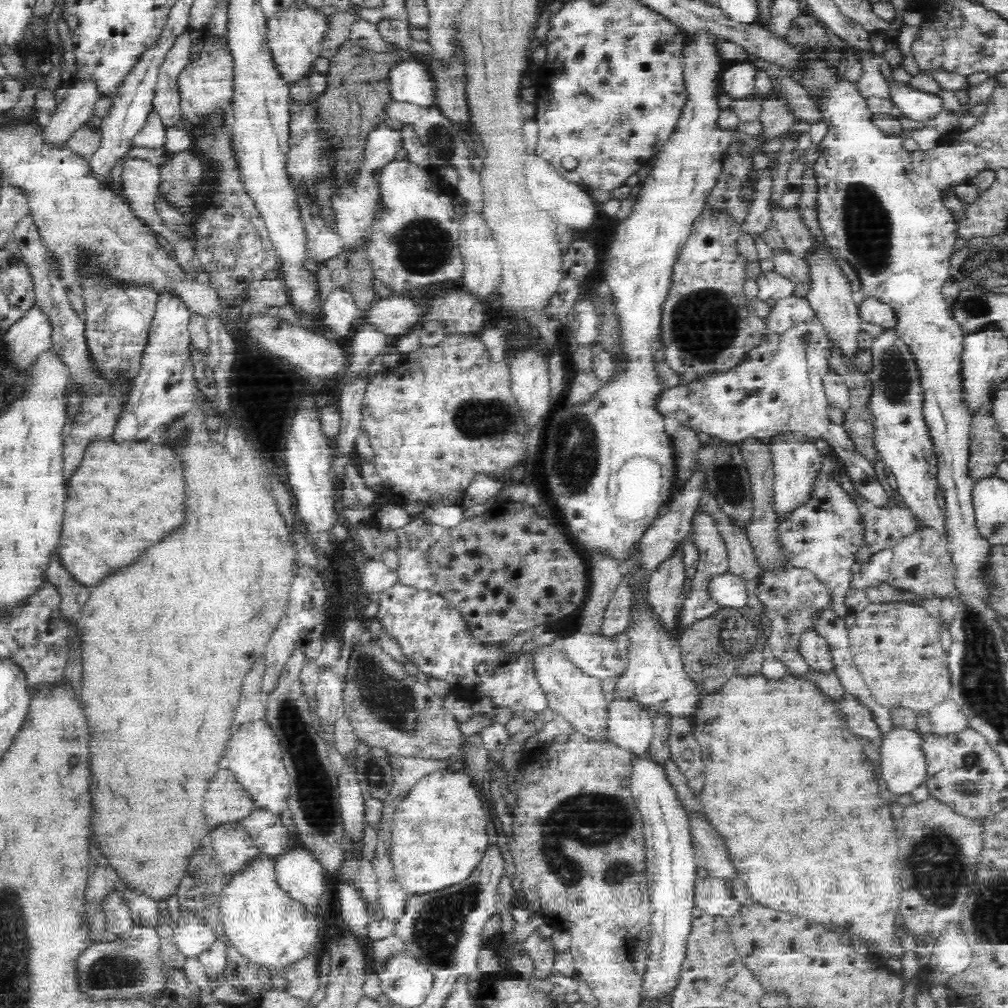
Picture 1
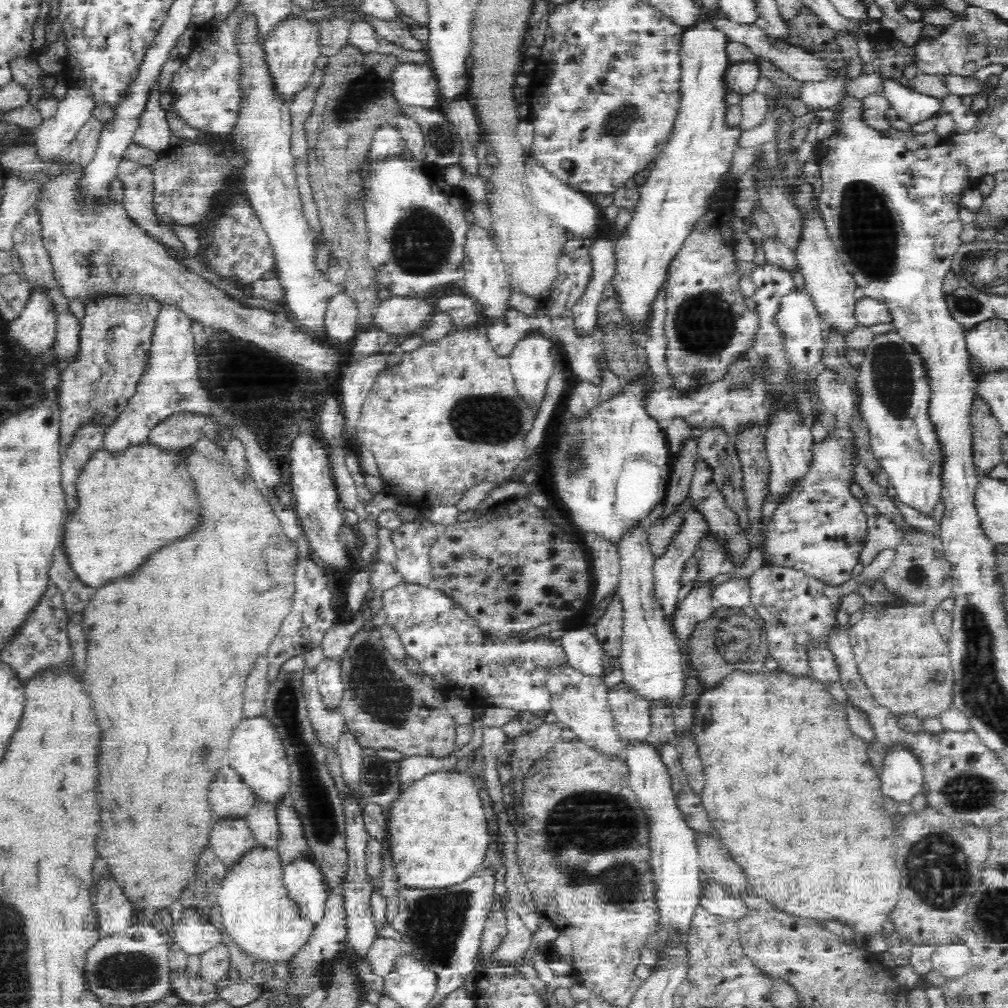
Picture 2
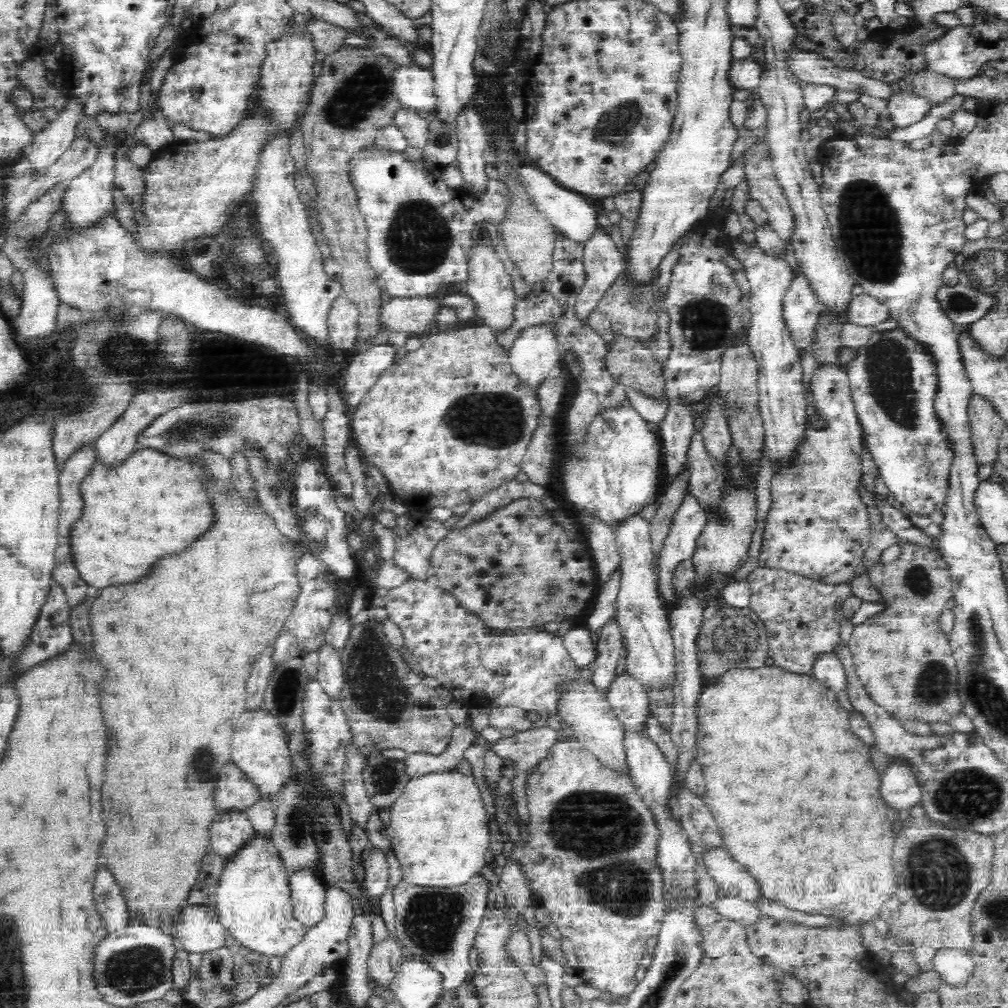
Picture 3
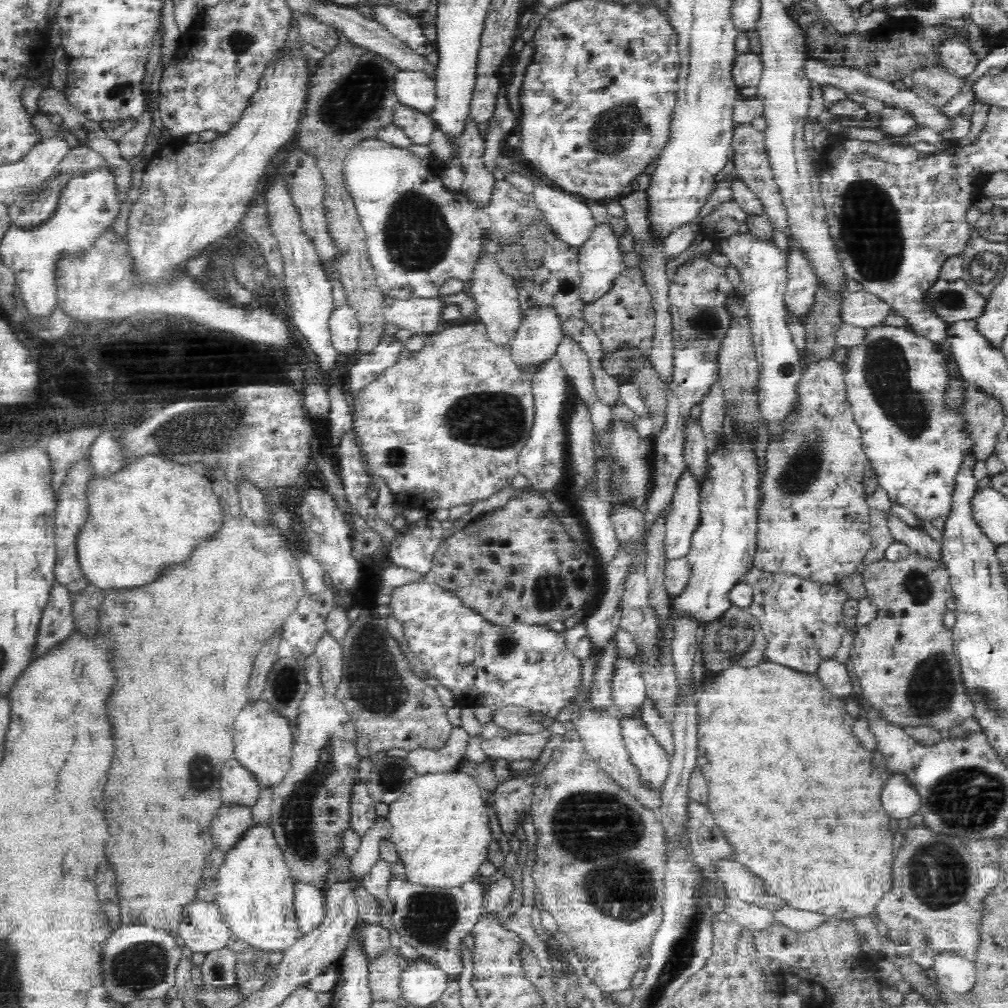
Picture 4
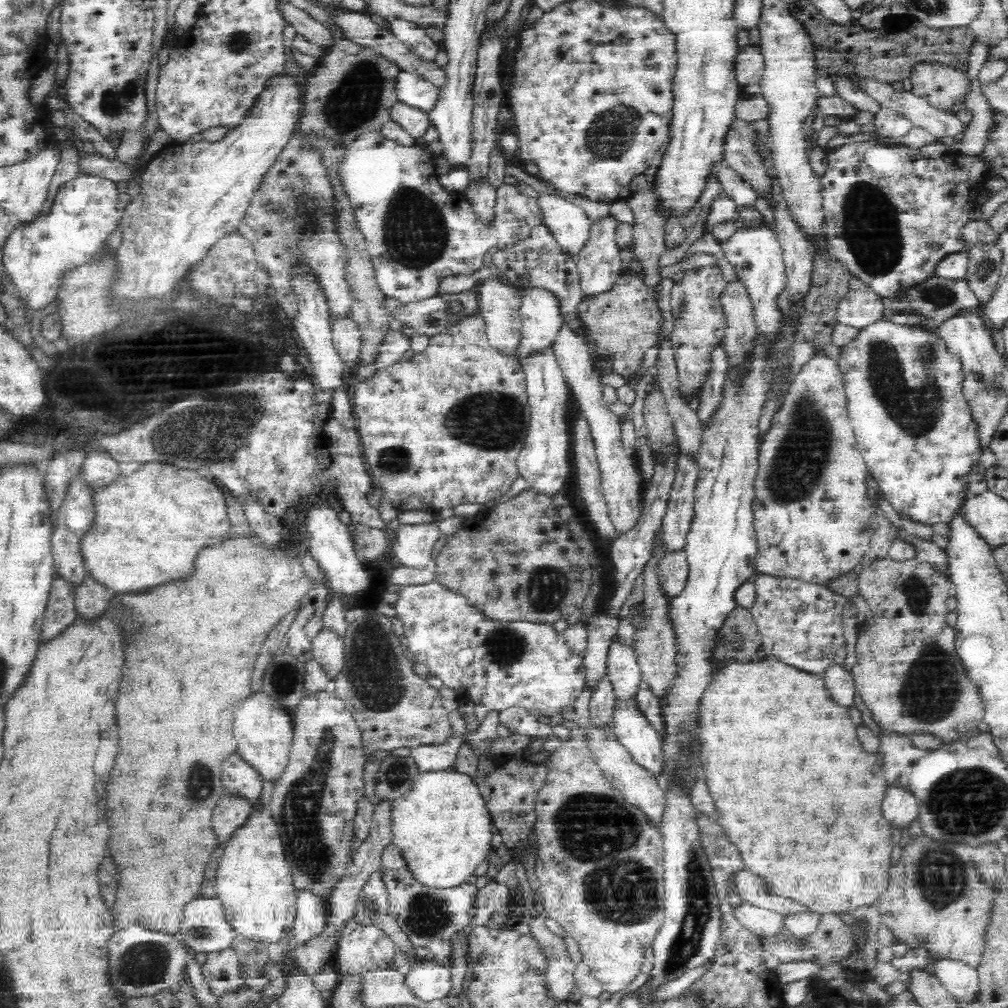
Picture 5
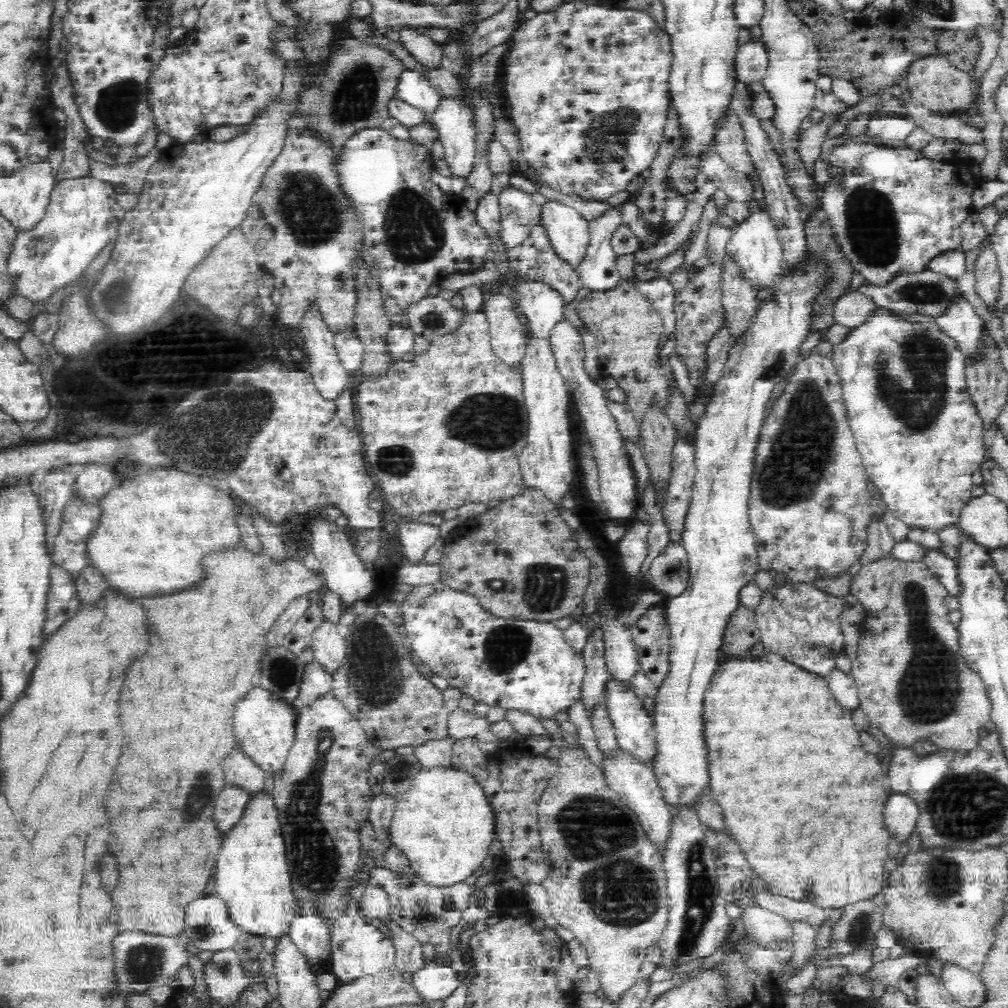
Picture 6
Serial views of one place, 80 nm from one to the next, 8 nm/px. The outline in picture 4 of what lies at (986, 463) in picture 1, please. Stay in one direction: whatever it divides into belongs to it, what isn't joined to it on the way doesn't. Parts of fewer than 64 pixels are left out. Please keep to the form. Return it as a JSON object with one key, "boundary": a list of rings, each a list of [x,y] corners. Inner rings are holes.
{"boundary":[[[966,383],[964,417],[976,460],[986,460],[996,452],[997,436],[1006,417],[995,398]]]}

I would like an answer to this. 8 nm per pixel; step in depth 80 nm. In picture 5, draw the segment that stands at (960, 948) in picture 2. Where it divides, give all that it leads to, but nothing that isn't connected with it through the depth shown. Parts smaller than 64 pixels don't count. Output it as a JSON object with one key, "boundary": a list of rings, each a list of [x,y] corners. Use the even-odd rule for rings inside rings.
{"boundary":[[[953,958],[933,959],[933,974],[958,1003],[970,1004],[979,992],[979,972],[968,963]]]}

